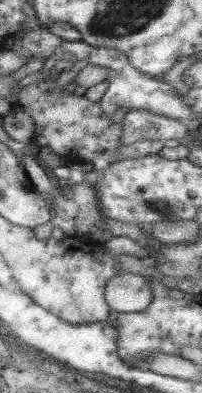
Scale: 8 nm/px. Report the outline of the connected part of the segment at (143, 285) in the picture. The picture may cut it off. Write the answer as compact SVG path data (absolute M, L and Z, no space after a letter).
M120 272L105 282L103 298L118 313L136 313L149 308L152 277Z

